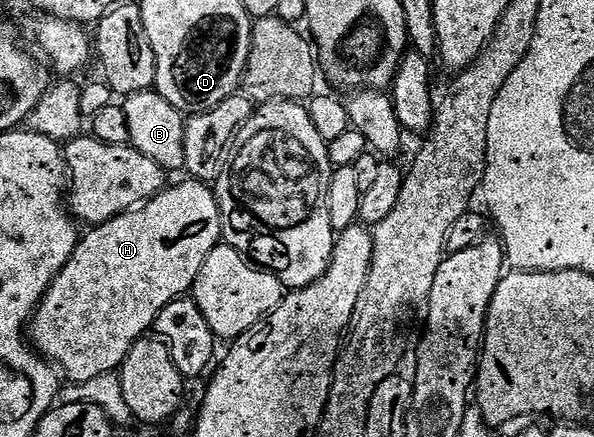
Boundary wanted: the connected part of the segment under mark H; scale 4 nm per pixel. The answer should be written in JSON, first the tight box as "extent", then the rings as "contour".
{"extent":[30,182,221,385],"contour":[[[187,182],[180,183],[177,187],[172,187],[172,185],[165,186],[160,194],[149,199],[147,203],[126,212],[125,215],[120,215],[118,218],[110,220],[109,223],[101,223],[85,230],[88,232],[85,235],[83,232],[82,238],[77,242],[74,253],[70,257],[70,261],[58,273],[58,277],[52,282],[47,293],[45,293],[40,306],[36,308],[36,313],[30,320],[31,346],[39,354],[43,355],[49,363],[59,368],[65,376],[68,374],[72,378],[69,380],[73,384],[79,385],[88,381],[94,381],[96,377],[113,374],[122,366],[124,358],[128,356],[133,345],[139,339],[145,338],[155,328],[158,313],[162,313],[162,309],[166,309],[166,305],[170,305],[170,301],[187,296],[191,292],[194,281],[198,277],[198,269],[202,269],[206,257],[210,257],[212,250],[221,246],[220,210],[218,209],[215,190],[207,183]]]}

